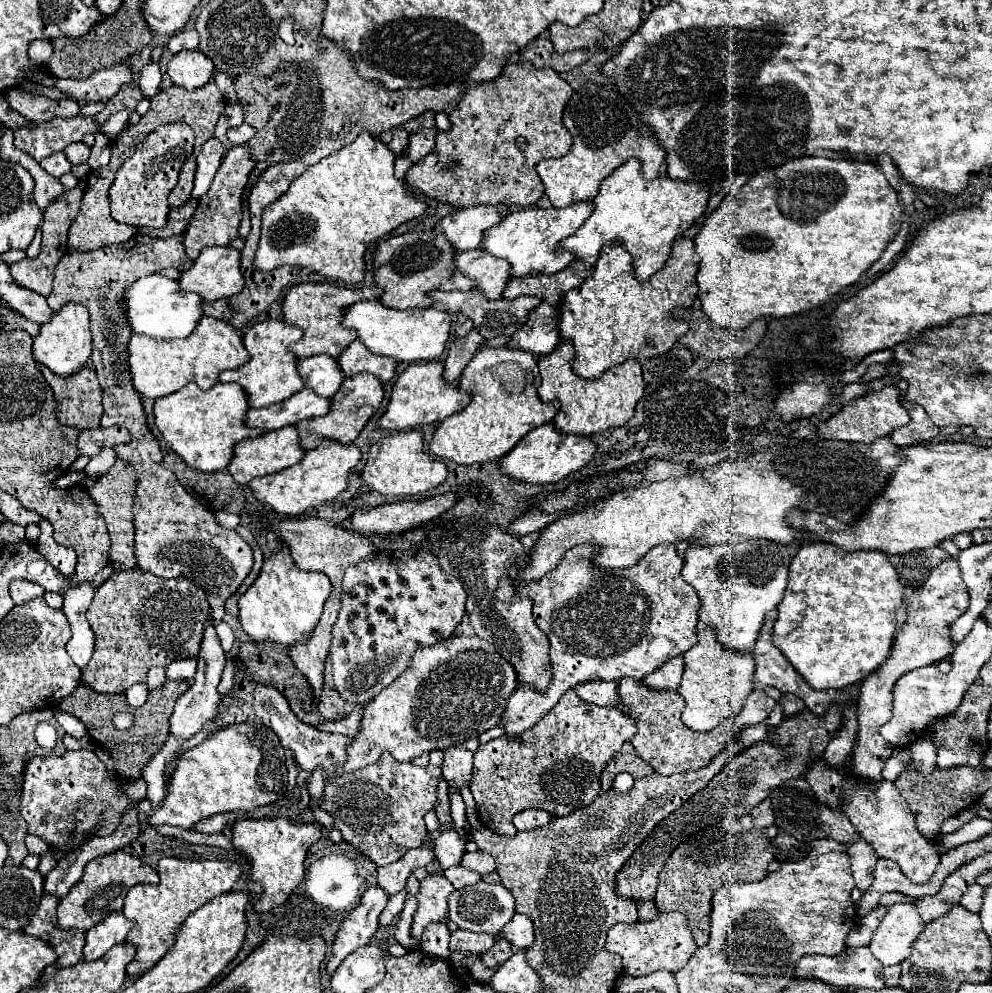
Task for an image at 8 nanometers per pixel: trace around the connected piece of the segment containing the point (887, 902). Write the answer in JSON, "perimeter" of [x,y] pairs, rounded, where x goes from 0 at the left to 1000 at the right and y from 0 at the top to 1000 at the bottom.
{"perimeter":[[[897,898],[897,900],[889,900],[887,902],[887,908],[885,908],[885,912],[899,912],[899,910],[903,910],[903,908],[917,908],[917,910],[921,910],[923,908],[923,904],[917,904],[917,902],[911,902],[911,900],[901,900],[901,898]]]}

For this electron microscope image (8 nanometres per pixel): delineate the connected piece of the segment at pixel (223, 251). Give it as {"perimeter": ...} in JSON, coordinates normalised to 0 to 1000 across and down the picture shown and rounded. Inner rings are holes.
{"perimeter":[[[232,248],[204,250],[196,268],[183,274],[179,286],[190,294],[200,294],[208,304],[244,294],[246,278],[242,274],[242,254]]]}

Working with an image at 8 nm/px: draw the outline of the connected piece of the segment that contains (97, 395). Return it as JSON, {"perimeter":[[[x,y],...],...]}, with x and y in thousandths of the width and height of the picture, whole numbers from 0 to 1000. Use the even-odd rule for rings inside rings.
{"perimeter":[[[38,367],[46,385],[50,387],[56,403],[56,419],[60,427],[75,431],[99,431],[103,419],[103,391],[97,375],[83,371],[65,381]]]}

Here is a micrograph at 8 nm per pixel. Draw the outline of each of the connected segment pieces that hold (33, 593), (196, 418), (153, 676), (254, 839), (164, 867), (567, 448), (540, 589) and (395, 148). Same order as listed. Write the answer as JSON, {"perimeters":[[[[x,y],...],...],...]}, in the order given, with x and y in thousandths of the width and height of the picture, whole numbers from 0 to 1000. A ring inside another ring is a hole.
{"perimeters":[[[[16,582],[10,586],[10,600],[14,604],[14,608],[22,608],[22,606],[28,606],[32,602],[40,602],[44,600],[44,592],[34,588],[34,586],[28,586],[28,584],[22,584],[22,582]]],[[[220,385],[218,389],[214,389],[212,393],[202,393],[198,387],[190,387],[188,391],[167,399],[167,401],[159,401],[155,407],[155,419],[157,419],[157,433],[165,439],[167,447],[192,469],[204,475],[218,475],[218,473],[226,473],[234,459],[236,459],[236,447],[244,441],[256,441],[262,439],[266,433],[256,431],[252,433],[248,429],[248,415],[252,413],[250,407],[250,399],[248,395],[240,389],[240,387],[224,387]]],[[[153,673],[153,675],[149,677],[149,685],[147,685],[149,695],[155,695],[155,693],[163,691],[165,687],[167,687],[167,675],[165,675],[165,673]]],[[[264,824],[264,826],[240,826],[234,834],[236,852],[254,866],[252,884],[262,888],[266,898],[258,908],[258,918],[270,918],[286,910],[292,898],[306,884],[306,866],[310,854],[321,848],[325,834],[319,830],[296,830],[292,824]]],[[[163,864],[159,868],[157,878],[161,882],[159,890],[133,892],[125,908],[123,918],[127,920],[127,924],[135,926],[135,933],[129,939],[129,949],[133,949],[139,955],[137,965],[127,975],[129,983],[145,981],[159,967],[163,967],[165,961],[175,953],[177,939],[183,933],[183,926],[188,926],[188,922],[204,914],[214,904],[232,898],[238,886],[244,882],[244,872],[234,866],[224,866],[224,868],[206,866],[206,870],[202,870],[179,864]]],[[[554,425],[554,427],[542,429],[534,437],[530,437],[520,447],[520,451],[504,463],[504,469],[512,479],[516,479],[520,483],[528,483],[528,485],[536,485],[536,487],[558,487],[558,485],[569,483],[577,475],[583,475],[585,471],[589,471],[597,463],[601,451],[603,451],[603,447],[595,439],[567,437]]],[[[587,548],[571,556],[567,566],[544,584],[536,584],[528,588],[528,596],[538,604],[538,620],[542,632],[554,645],[554,677],[556,685],[550,697],[540,697],[534,691],[526,691],[514,701],[510,717],[506,721],[506,729],[510,731],[512,741],[522,741],[528,735],[542,729],[542,725],[550,719],[550,715],[558,713],[565,705],[567,697],[579,693],[581,689],[595,685],[627,685],[631,681],[647,685],[657,679],[663,671],[667,671],[673,663],[690,659],[694,653],[702,649],[702,628],[704,628],[704,612],[706,602],[700,592],[692,588],[685,580],[688,562],[681,558],[681,548],[663,548],[657,552],[651,562],[631,574],[623,572],[601,572],[597,562],[603,558],[599,548]]],[[[397,129],[397,131],[391,131],[387,133],[385,137],[385,143],[389,143],[389,147],[399,155],[399,157],[405,157],[405,153],[411,149],[411,139],[413,135],[407,131],[407,129]]]]}

